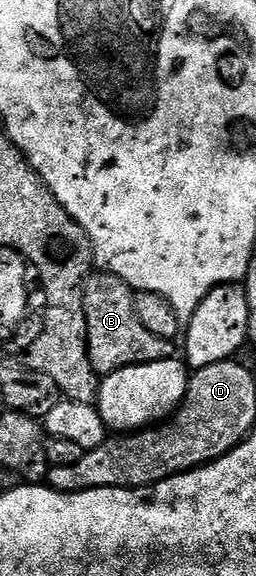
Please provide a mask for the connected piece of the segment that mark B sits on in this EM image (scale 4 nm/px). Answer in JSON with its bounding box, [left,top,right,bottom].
[83,273,176,377]

